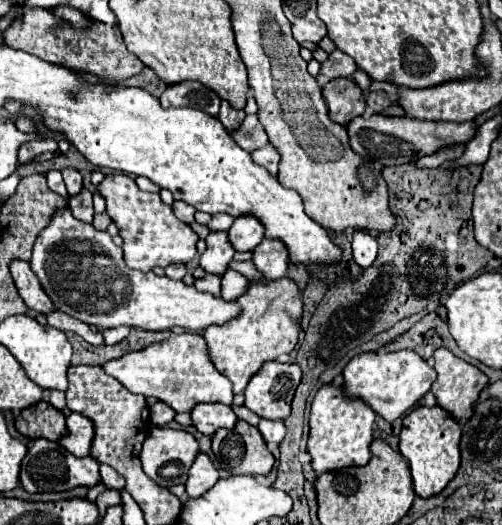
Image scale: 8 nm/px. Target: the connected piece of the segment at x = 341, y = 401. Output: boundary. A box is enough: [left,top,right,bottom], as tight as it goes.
[307,384,377,474]

